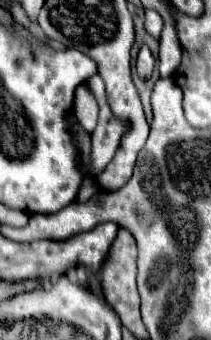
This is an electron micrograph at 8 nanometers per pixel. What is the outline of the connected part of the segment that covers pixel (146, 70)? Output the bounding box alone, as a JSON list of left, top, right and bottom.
[136,46,154,78]

